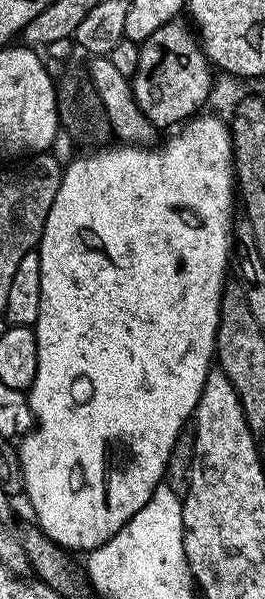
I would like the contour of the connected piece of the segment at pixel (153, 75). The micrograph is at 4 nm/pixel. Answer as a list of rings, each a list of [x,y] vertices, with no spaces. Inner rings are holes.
[[[168,21],[163,27],[159,27],[159,31],[155,31],[155,35],[140,42],[138,69],[131,78],[133,98],[139,111],[143,111],[146,119],[158,130],[165,129],[168,125],[180,126],[194,115],[200,114],[203,109],[201,104],[208,99],[209,92],[213,89],[214,66],[205,58],[205,52],[202,51],[200,40],[195,36],[194,30],[182,21]]]

